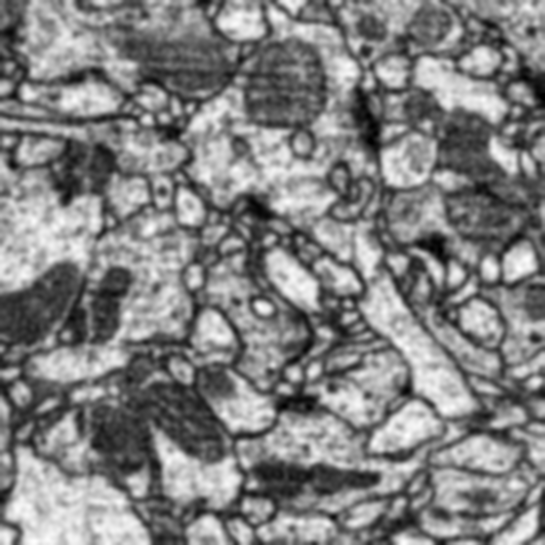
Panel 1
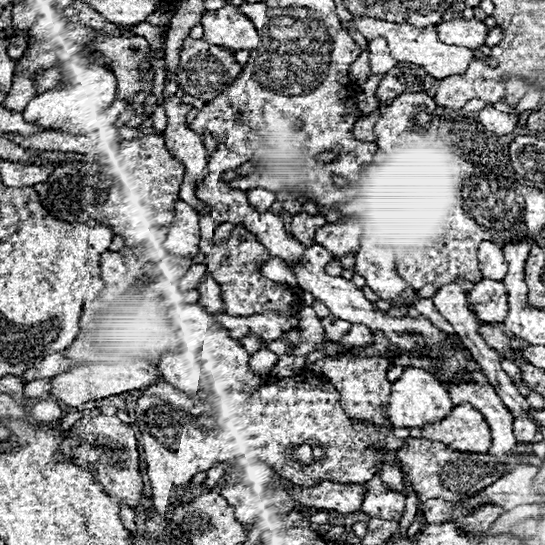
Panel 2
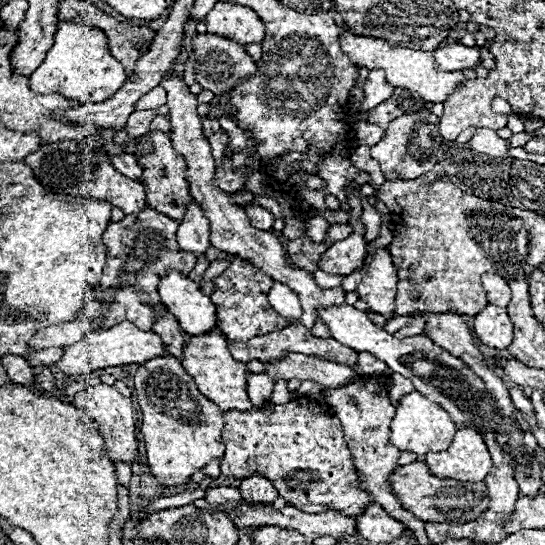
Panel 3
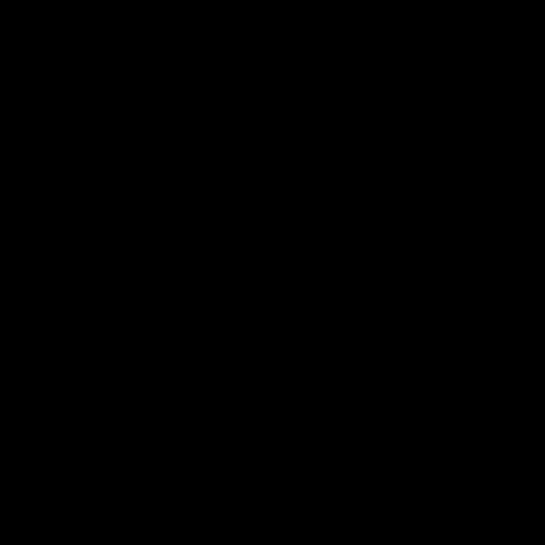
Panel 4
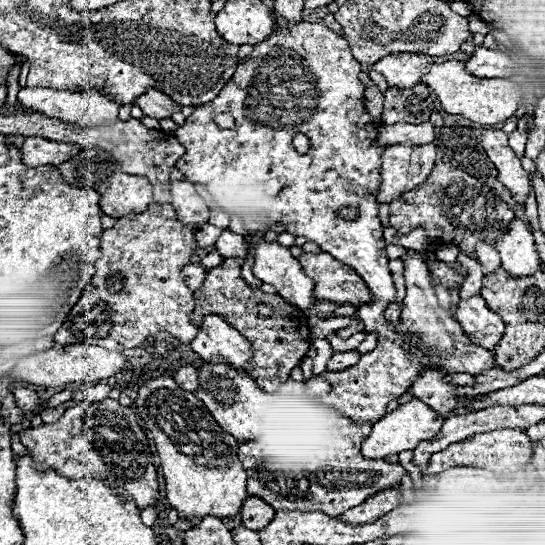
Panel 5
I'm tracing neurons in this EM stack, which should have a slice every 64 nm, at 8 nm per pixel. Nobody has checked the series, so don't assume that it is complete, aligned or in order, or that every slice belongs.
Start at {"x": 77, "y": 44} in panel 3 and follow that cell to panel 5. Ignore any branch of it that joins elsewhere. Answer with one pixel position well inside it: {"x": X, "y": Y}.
{"x": 87, "y": 108}

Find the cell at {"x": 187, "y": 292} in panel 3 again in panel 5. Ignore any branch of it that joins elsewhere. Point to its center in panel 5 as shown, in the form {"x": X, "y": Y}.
{"x": 216, "y": 338}

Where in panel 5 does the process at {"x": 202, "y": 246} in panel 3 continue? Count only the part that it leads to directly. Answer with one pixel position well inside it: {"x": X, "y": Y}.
{"x": 191, "y": 209}

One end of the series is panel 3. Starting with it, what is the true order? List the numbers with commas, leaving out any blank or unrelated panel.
3, 2, 1, 5

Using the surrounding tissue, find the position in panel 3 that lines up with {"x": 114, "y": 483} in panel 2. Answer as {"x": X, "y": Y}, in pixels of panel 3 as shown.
{"x": 113, "y": 457}

